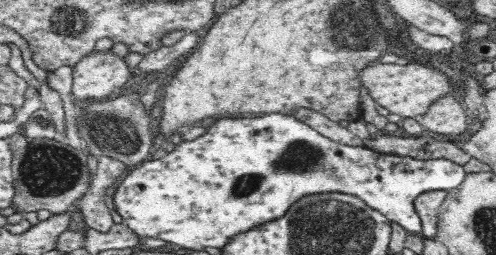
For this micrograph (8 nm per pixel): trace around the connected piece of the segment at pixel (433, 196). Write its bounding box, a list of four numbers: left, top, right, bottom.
[414,191,447,239]

